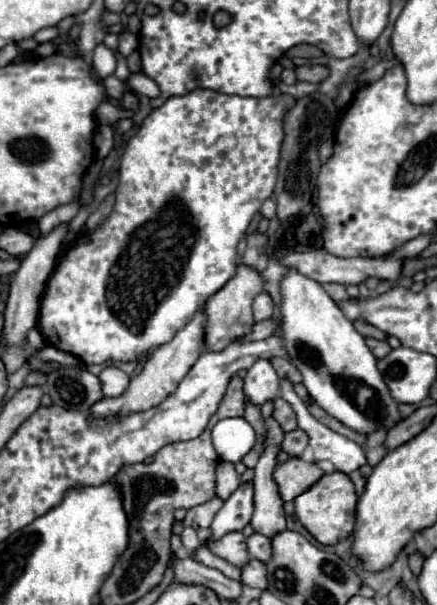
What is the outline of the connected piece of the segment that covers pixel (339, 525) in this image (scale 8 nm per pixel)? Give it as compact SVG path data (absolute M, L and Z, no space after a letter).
M338 471L320 477L308 491L304 491L294 499L298 521L322 545L336 545L352 535L356 523L356 503L358 497L354 491L354 483L350 481L348 475Z

